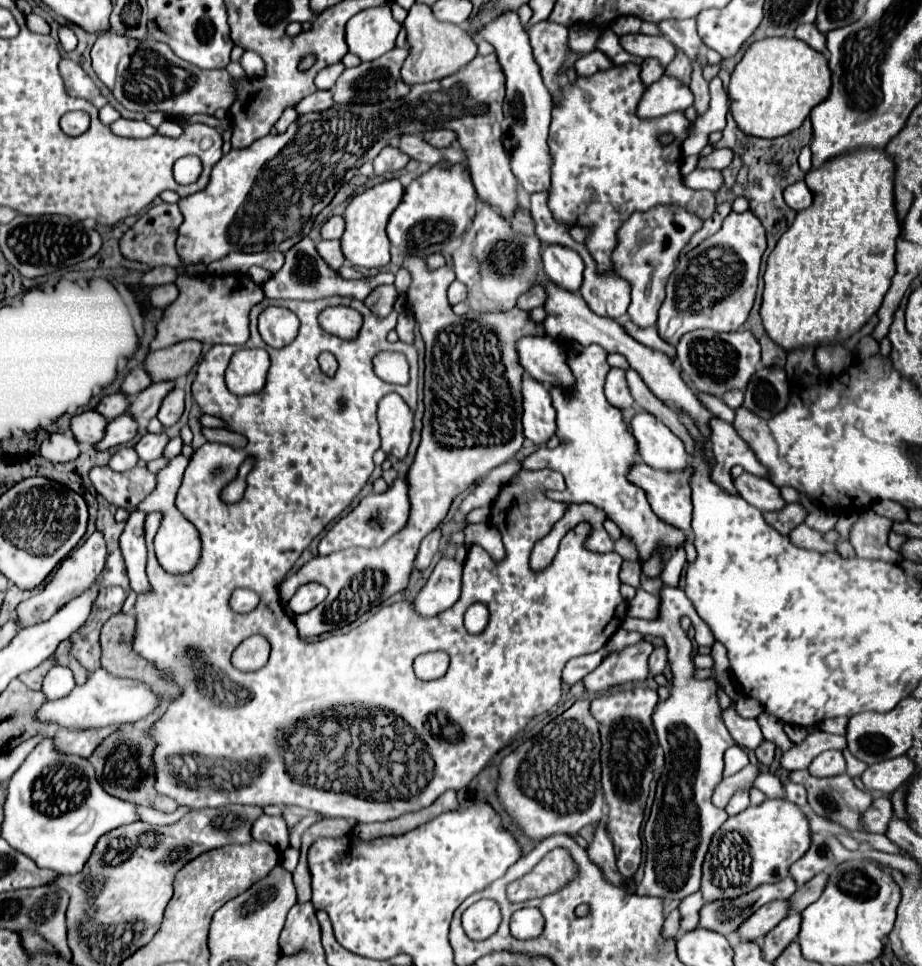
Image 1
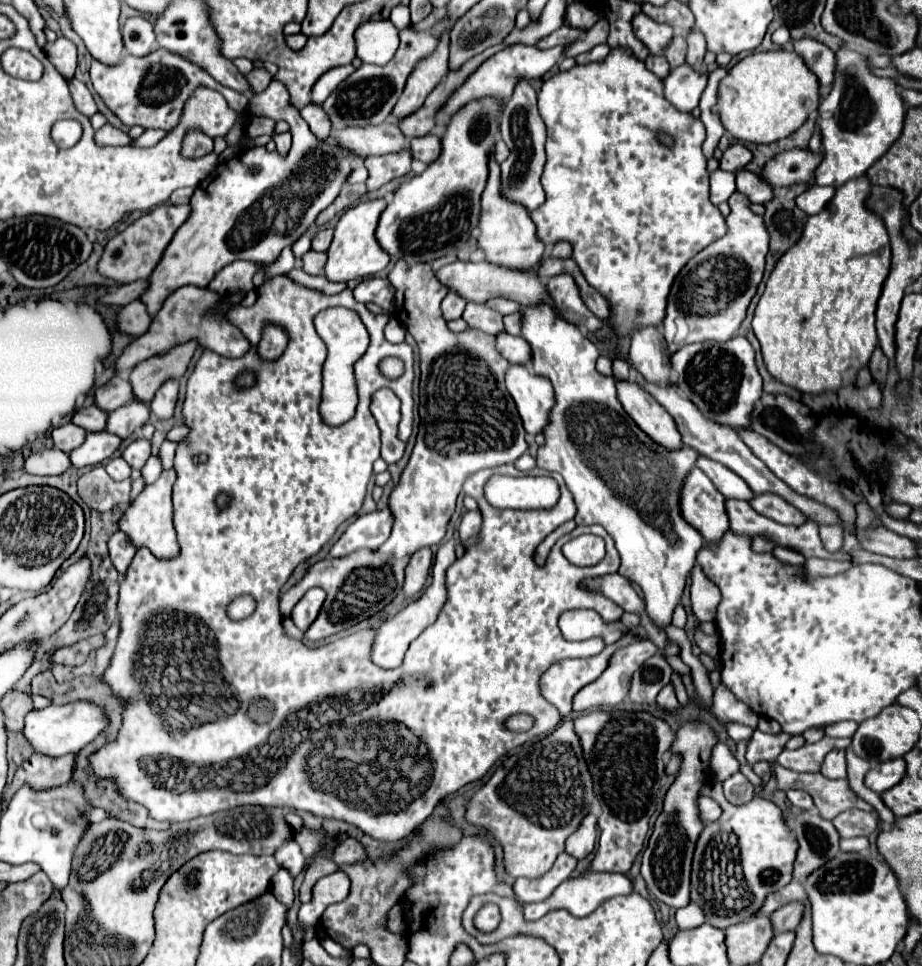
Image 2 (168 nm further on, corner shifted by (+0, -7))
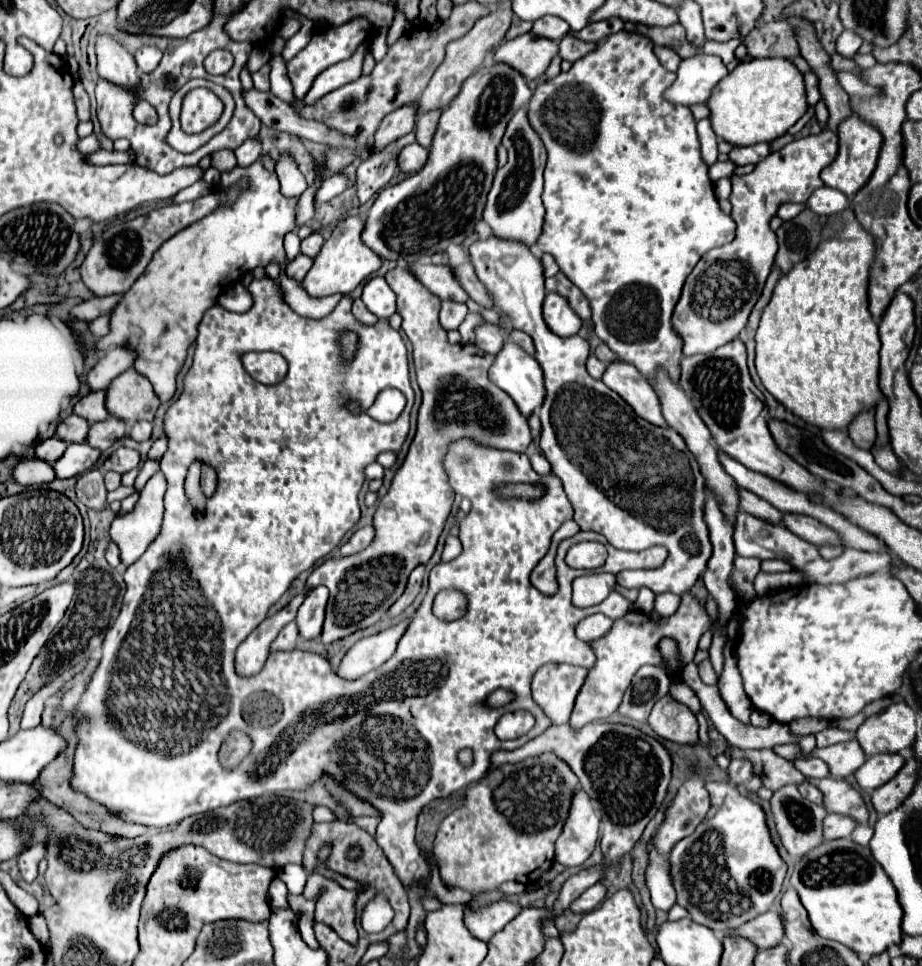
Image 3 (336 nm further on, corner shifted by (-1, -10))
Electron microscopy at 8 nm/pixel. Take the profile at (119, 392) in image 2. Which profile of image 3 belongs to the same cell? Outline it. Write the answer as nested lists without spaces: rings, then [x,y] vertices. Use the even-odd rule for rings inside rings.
[[[104,390],[90,392],[88,396],[80,398],[80,400],[74,404],[72,412],[74,412],[76,416],[88,420],[90,424],[108,418],[108,410],[106,410],[106,404],[104,404]]]

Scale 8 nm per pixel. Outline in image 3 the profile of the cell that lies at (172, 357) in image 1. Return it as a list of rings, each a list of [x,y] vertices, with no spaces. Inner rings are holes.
[[[136,370],[122,372],[112,380],[110,388],[106,388],[106,408],[110,416],[126,424],[152,420],[158,406],[160,400],[152,390],[150,380]]]

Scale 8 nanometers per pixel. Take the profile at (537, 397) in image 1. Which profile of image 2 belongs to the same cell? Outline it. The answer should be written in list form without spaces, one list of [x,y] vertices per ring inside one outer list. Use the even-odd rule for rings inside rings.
[[[511,365],[505,381],[511,397],[517,403],[517,411],[523,419],[525,431],[529,435],[543,433],[549,425],[551,409],[555,407],[551,383],[521,365]]]

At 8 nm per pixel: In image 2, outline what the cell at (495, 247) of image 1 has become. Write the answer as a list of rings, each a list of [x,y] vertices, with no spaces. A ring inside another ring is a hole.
[[[467,303],[463,311],[463,319],[467,321],[469,327],[483,329],[485,333],[503,333],[503,323],[499,311],[487,307],[485,303]]]

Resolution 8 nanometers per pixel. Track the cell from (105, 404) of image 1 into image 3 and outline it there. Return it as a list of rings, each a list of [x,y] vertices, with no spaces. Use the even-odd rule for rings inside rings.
[[[76,414],[66,416],[62,422],[56,426],[56,436],[68,444],[72,442],[84,442],[88,436],[90,424],[86,420],[80,420]]]

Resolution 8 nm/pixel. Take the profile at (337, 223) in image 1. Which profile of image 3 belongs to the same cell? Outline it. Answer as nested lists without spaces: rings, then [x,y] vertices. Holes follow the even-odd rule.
[[[312,232],[308,238],[302,240],[302,248],[300,248],[300,252],[306,254],[306,256],[310,256],[310,258],[316,258],[316,254],[318,254],[320,248],[322,248],[322,244],[324,244],[322,234]]]

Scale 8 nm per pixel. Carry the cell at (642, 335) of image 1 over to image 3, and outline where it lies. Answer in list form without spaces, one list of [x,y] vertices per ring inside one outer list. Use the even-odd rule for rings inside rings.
[[[548,294],[546,296],[544,306],[542,306],[542,314],[544,314],[544,320],[546,320],[548,328],[560,338],[574,336],[582,326],[580,316],[558,294]]]

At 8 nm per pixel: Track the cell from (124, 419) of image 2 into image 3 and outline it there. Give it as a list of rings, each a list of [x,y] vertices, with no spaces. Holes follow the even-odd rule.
[[[108,418],[108,420],[102,420],[100,424],[90,426],[86,444],[104,452],[114,444],[114,440],[122,438],[124,434],[126,434],[126,426],[116,418]]]

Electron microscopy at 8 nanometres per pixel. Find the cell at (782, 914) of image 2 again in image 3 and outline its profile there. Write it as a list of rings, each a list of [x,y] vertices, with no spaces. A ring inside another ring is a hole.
[[[770,910],[770,912],[756,916],[748,924],[742,924],[740,928],[726,930],[724,936],[742,936],[750,940],[758,950],[764,950],[764,948],[772,948],[782,942],[784,926],[782,926],[782,918],[778,916],[778,912]]]

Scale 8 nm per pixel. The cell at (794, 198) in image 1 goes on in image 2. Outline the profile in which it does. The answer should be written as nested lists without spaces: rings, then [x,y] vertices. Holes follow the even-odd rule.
[[[811,185],[807,191],[803,191],[803,193],[795,199],[795,203],[797,203],[797,207],[799,207],[803,213],[815,215],[815,213],[819,213],[819,211],[829,203],[829,199],[833,197],[833,193],[835,193],[835,189],[823,189],[823,187],[819,187],[819,185]]]

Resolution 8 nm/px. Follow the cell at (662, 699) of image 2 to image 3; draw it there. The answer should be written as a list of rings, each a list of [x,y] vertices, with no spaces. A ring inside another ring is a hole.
[[[670,694],[654,704],[648,724],[664,740],[678,744],[698,744],[696,716],[688,706],[676,702]]]

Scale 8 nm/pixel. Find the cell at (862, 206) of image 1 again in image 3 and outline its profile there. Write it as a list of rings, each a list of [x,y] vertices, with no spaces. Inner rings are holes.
[[[852,210],[828,218],[824,244],[804,264],[796,264],[774,288],[756,330],[756,372],[762,386],[794,416],[820,430],[844,430],[862,412],[876,410],[882,400],[878,386],[878,324],[868,312],[868,264],[872,262],[872,236],[860,228]]]

